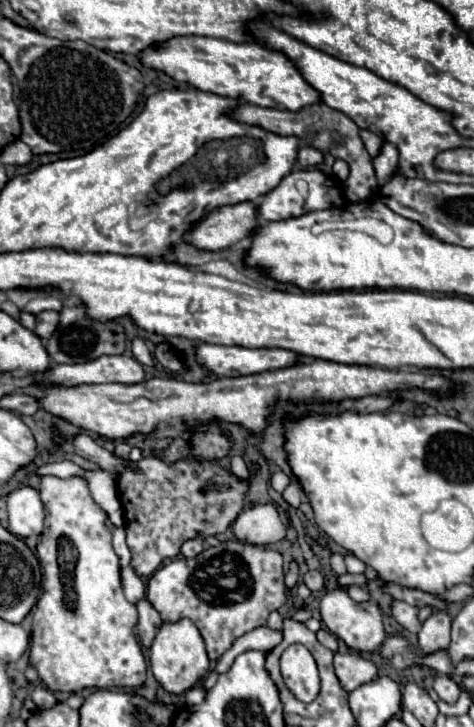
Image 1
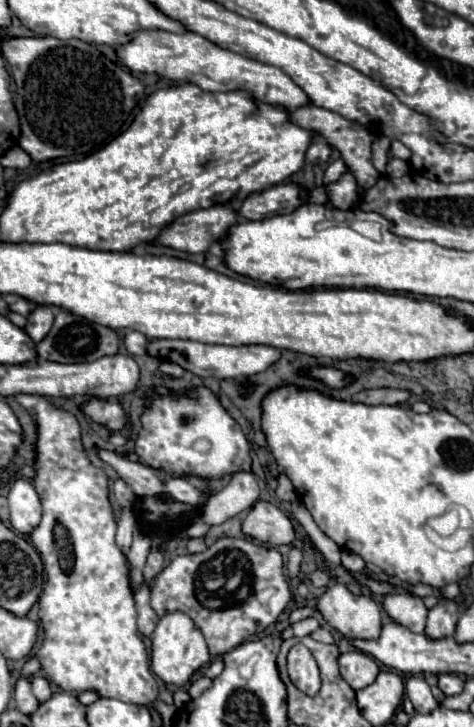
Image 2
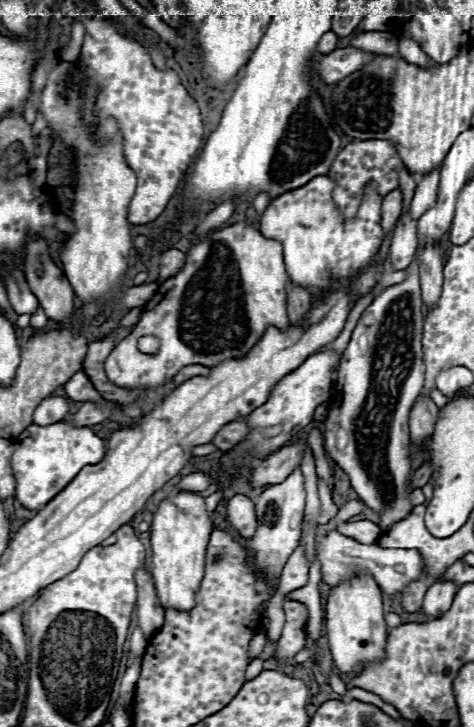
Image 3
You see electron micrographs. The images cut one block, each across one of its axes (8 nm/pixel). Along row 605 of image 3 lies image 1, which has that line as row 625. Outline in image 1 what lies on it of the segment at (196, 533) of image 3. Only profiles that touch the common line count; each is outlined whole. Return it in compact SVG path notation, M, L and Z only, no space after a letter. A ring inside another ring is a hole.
M182 618L178 622L164 622L150 646L150 670L154 678L170 692L170 694L182 694L196 686L202 676L208 672L210 660L204 648L204 640L188 618Z

